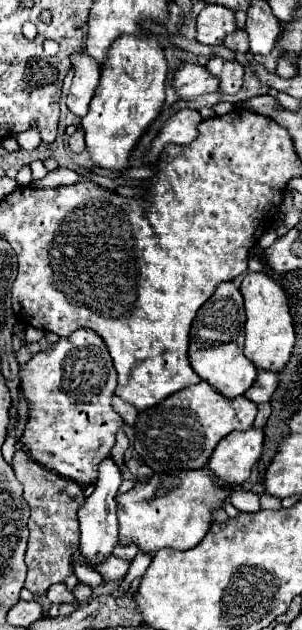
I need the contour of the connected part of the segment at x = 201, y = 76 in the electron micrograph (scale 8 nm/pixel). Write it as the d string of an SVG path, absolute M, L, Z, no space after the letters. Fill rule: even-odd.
M181 62L173 74L171 88L179 94L179 98L193 100L197 96L217 92L217 80L203 66Z

